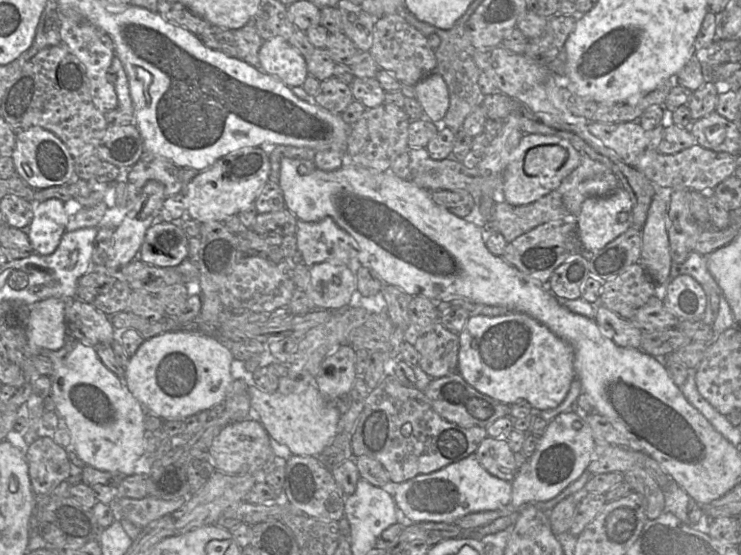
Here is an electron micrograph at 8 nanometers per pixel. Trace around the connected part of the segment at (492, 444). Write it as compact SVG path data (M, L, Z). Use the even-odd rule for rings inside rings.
M487 436L476 451L479 463L493 476L513 482L516 476L515 456L508 441Z

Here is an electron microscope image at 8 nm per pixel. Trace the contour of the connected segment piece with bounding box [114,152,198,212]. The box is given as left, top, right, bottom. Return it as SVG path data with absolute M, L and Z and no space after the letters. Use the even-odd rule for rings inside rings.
M144 152L138 162L114 184L116 206L128 212L150 180L157 180L164 185L166 197L180 194L197 173L194 169L181 169L168 160Z

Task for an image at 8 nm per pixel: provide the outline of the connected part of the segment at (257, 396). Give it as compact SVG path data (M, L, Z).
M316 382L300 392L266 393L256 385L250 387L251 415L259 420L271 439L286 445L293 455L318 457L338 431L341 414L316 388Z

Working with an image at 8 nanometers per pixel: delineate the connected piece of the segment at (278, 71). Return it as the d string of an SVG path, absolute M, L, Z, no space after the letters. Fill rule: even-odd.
M280 36L262 42L259 62L262 71L278 78L289 88L303 86L309 75L305 57Z

